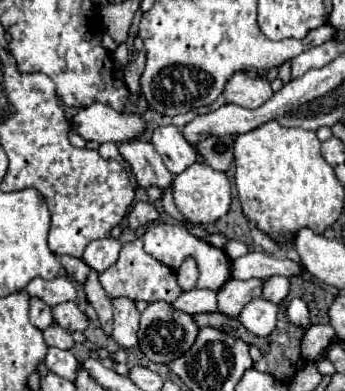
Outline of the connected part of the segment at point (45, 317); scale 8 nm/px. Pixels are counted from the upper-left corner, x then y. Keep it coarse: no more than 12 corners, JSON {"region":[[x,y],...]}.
{"region":[[31,298],[31,324],[39,330],[55,324],[51,306]]}

